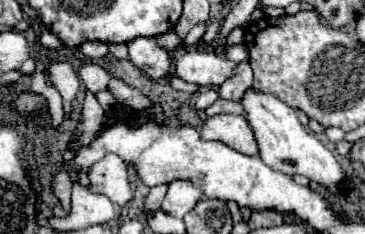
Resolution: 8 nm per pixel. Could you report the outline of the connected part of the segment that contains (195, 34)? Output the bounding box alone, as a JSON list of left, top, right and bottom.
[184,24,206,46]

